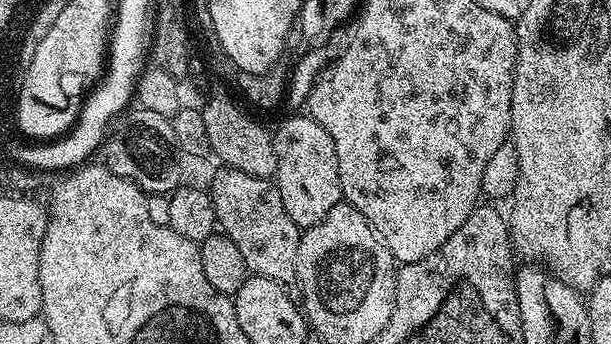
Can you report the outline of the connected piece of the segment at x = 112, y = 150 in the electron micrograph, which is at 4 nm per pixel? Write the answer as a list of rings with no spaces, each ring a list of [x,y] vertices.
[[[130,109],[117,116],[101,144],[100,155],[108,170],[116,173],[116,177],[132,181],[141,191],[165,195],[179,186],[180,152],[174,145],[170,120],[160,117],[160,113]]]

